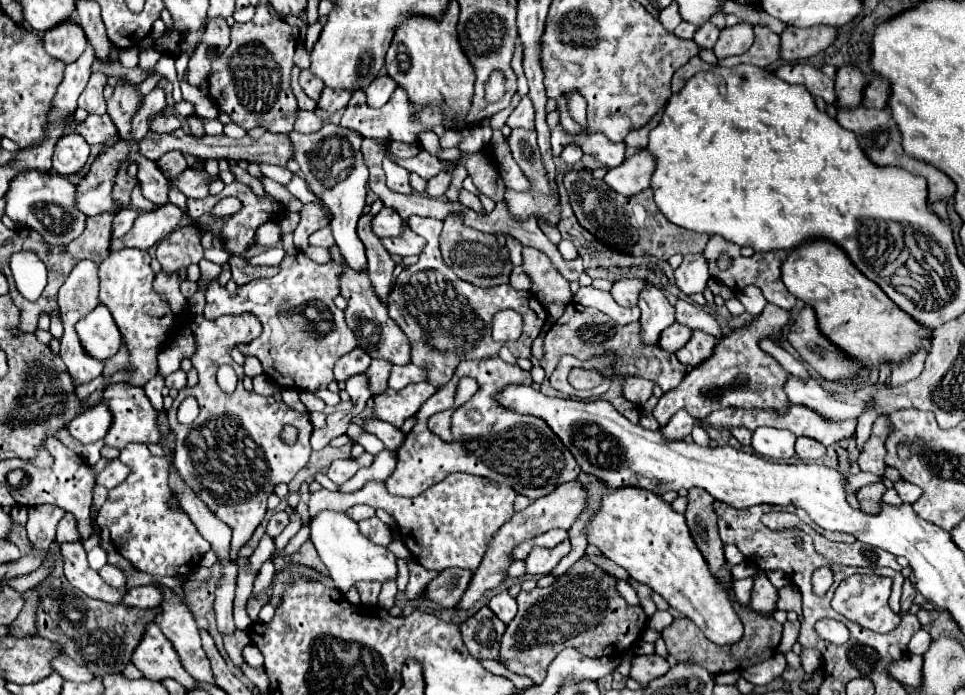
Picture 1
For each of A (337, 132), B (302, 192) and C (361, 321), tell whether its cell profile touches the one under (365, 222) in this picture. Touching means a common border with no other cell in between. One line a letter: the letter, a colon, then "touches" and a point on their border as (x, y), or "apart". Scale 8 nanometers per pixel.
A: touches (356, 230)
B: apart
C: touches (373, 286)

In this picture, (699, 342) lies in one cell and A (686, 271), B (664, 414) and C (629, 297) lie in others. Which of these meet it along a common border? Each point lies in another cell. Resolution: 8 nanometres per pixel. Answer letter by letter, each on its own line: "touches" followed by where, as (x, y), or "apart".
A: apart
B: touches (704, 358)
C: apart

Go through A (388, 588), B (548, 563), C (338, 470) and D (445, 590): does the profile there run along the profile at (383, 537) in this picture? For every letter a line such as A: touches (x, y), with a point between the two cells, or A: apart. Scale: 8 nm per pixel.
A: apart
B: apart
C: apart
D: apart

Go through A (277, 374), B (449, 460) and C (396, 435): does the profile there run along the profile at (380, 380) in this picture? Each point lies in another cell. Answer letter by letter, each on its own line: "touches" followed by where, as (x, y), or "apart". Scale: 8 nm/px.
A: apart
B: apart
C: apart

